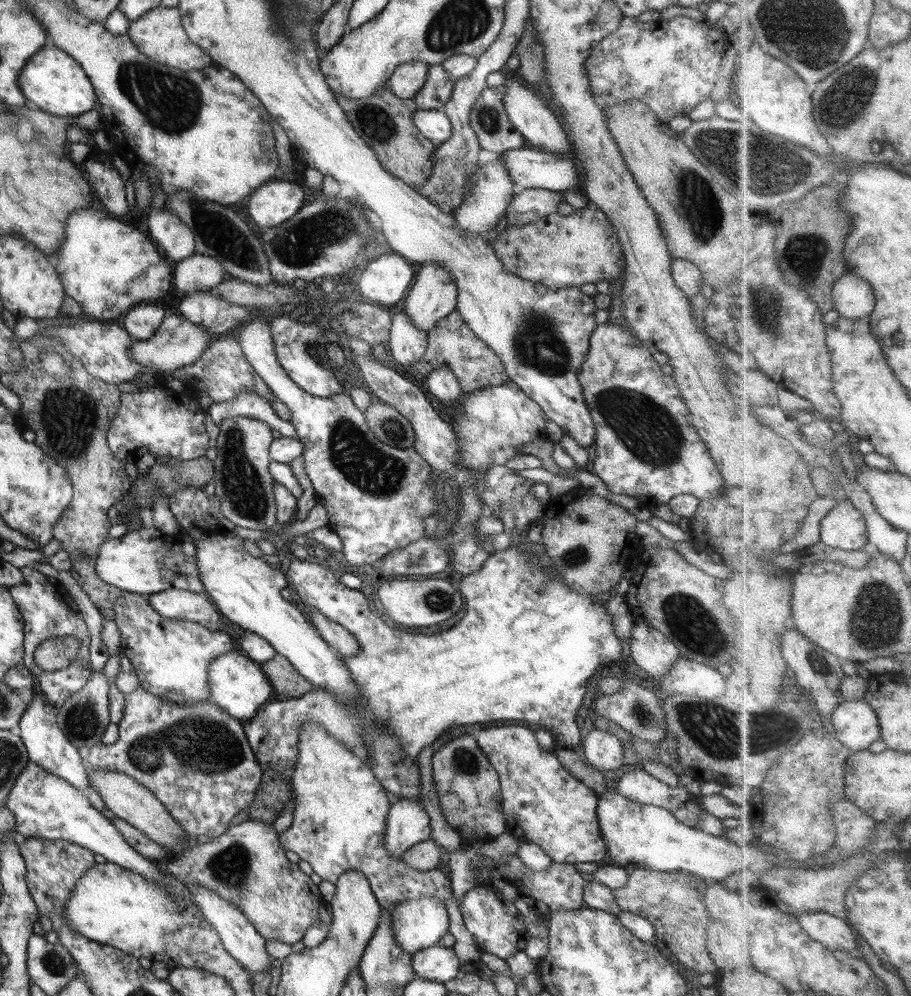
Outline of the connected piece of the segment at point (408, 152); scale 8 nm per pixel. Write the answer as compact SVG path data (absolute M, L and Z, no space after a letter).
M388 85L378 88L376 93L366 98L350 100L344 95L335 97L358 135L376 153L384 169L419 192L419 188L432 176L437 146L412 123L412 114L418 109L415 100L397 97Z

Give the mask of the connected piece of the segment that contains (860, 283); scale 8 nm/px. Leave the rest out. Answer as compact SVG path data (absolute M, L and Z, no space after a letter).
M849 271L835 286L836 310L840 316L862 319L871 316L877 307L876 287L864 277Z

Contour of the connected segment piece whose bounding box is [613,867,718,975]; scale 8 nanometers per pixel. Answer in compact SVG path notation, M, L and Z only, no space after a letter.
M634 867L629 870L628 882L618 888L614 893L616 903L622 911L631 912L649 920L654 925L654 945L666 958L672 956L672 960L679 962L681 968L685 967L695 975L703 972L718 972L717 965L712 956L706 950L706 922L712 915L704 897L703 888L694 888L696 884L704 884L702 880L696 880L696 876L686 871L658 872L651 869Z

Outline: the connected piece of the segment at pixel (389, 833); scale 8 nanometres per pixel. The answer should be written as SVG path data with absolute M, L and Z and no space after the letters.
M405 799L392 804L386 818L384 848L396 860L414 844L426 842L432 834L429 815L423 806Z

